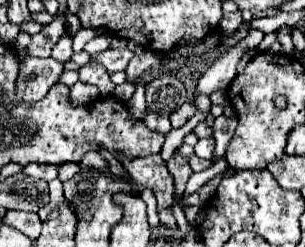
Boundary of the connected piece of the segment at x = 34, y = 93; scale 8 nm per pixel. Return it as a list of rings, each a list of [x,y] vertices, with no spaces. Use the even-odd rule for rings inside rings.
[[[24,56],[20,62],[20,74],[16,80],[16,96],[26,104],[42,100],[48,90],[58,82],[62,74],[62,64],[54,58]]]

